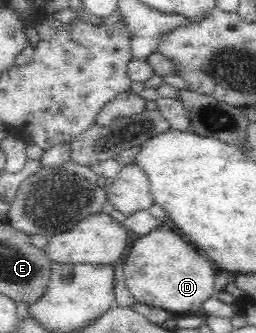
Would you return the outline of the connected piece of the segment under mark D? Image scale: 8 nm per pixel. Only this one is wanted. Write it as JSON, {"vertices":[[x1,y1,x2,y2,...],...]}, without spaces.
{"vertices":[[168,222,147,235,139,236,122,265,126,288,136,302,161,308,174,316,200,313,201,304,215,295,213,285,216,273,214,263,189,245]]}

